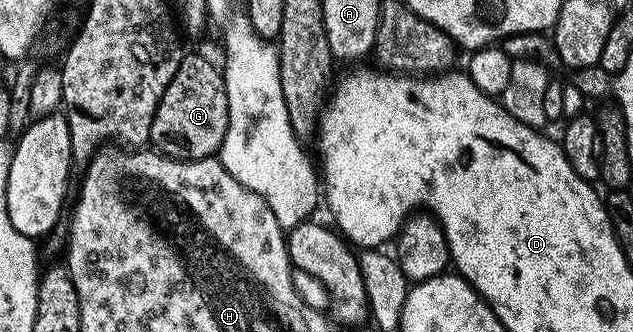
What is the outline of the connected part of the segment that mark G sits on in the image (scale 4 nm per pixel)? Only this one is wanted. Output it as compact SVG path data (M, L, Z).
M184 56L173 79L165 87L157 103L151 124L154 152L177 161L196 161L201 157L215 157L223 148L227 134L227 98L229 85L221 74L220 66L204 57Z

